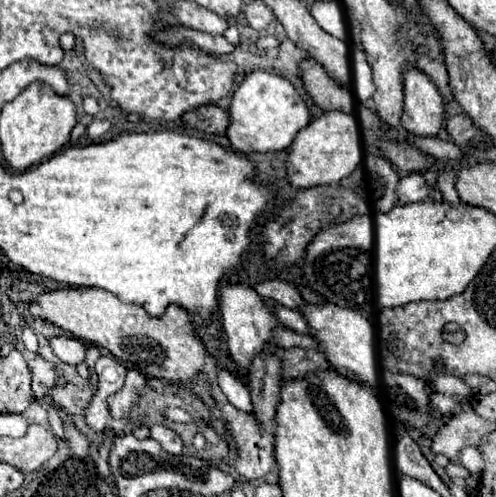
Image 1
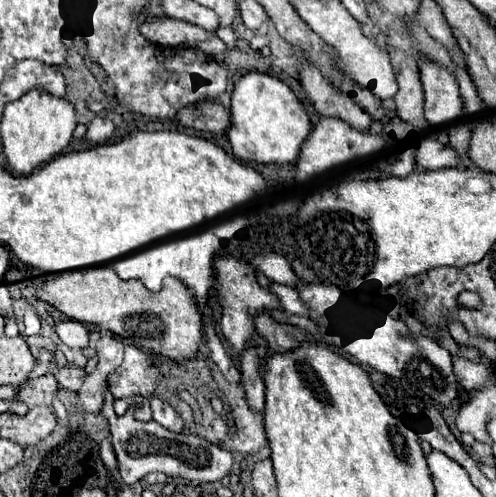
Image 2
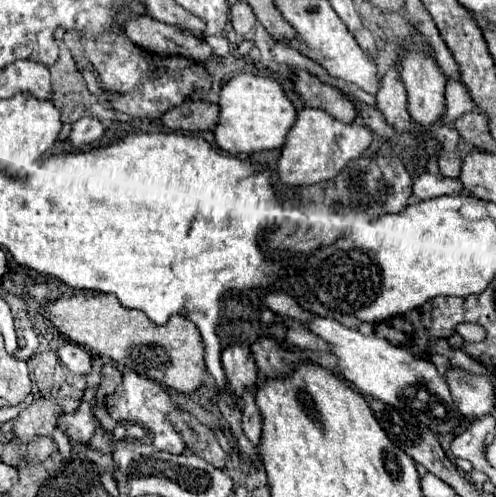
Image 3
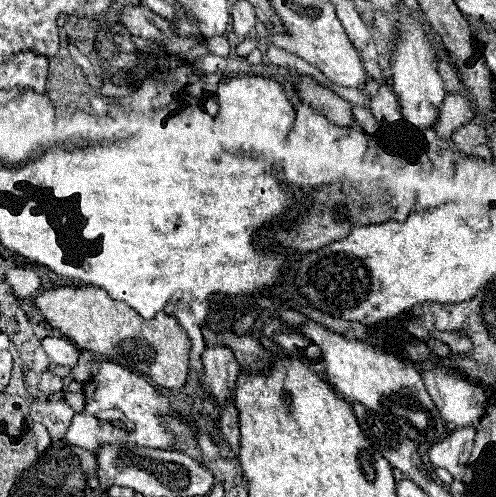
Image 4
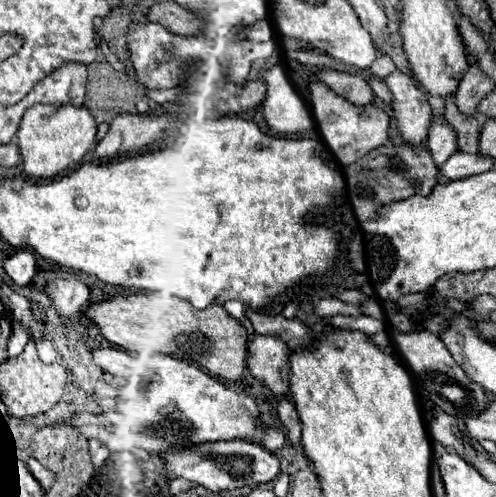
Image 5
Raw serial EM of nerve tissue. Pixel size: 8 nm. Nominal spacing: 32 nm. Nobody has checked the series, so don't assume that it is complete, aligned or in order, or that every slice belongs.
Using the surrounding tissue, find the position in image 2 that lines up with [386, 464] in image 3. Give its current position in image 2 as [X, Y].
[389, 438]

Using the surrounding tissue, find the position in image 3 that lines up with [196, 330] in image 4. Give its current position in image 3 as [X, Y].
[212, 334]

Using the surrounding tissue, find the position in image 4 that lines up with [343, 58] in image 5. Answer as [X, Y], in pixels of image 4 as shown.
[329, 77]

